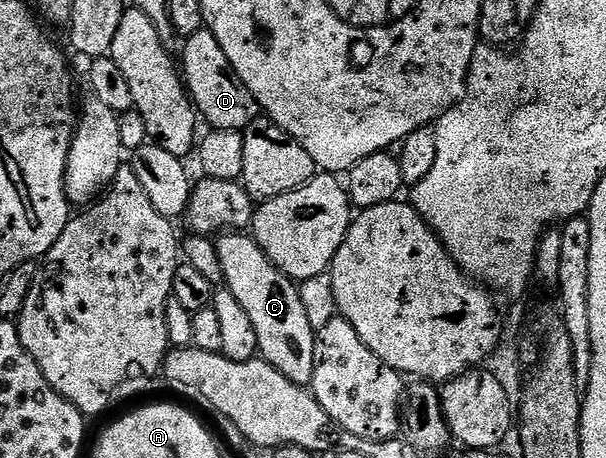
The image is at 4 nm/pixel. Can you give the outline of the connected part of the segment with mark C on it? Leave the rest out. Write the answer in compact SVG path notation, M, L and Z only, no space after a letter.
M224 232L215 241L215 250L223 272L222 284L241 303L253 323L253 331L257 331L258 356L294 385L310 386L317 329L314 324L311 326L307 305L299 294L300 286L270 261L255 238L246 232Z

